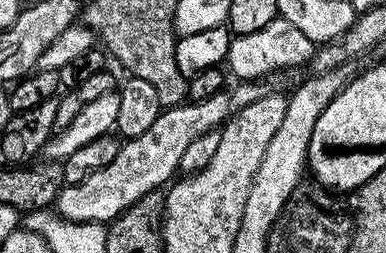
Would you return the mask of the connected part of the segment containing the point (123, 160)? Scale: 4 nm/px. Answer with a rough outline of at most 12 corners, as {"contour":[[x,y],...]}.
{"contour":[[239,81],[163,109],[54,206],[107,225],[176,178],[187,146],[269,94]]}

